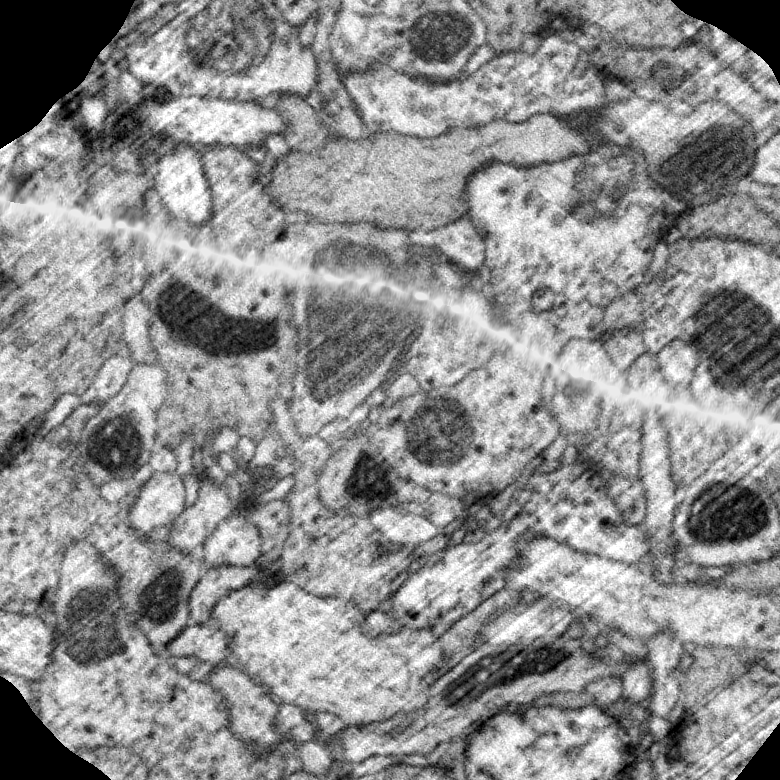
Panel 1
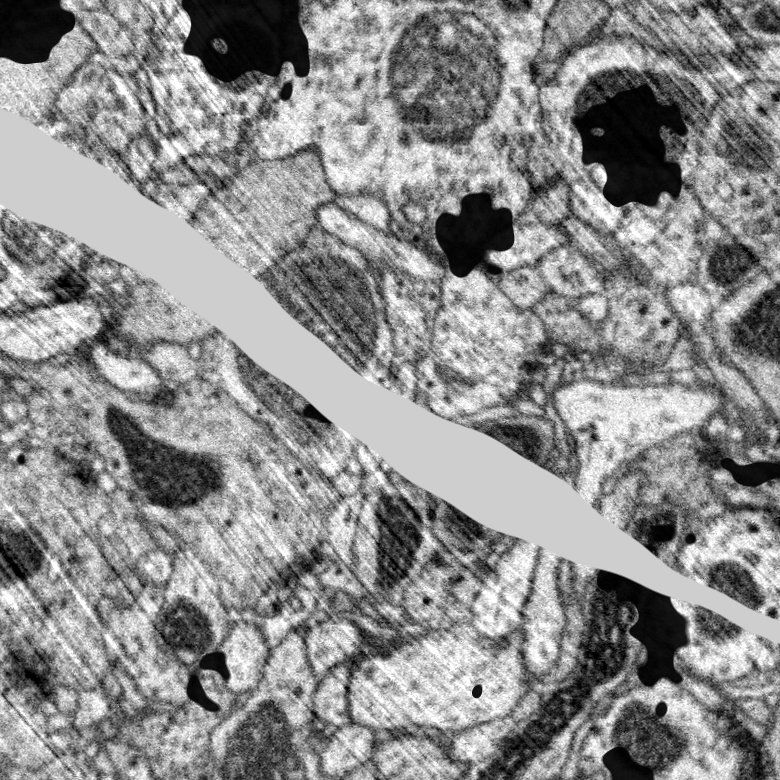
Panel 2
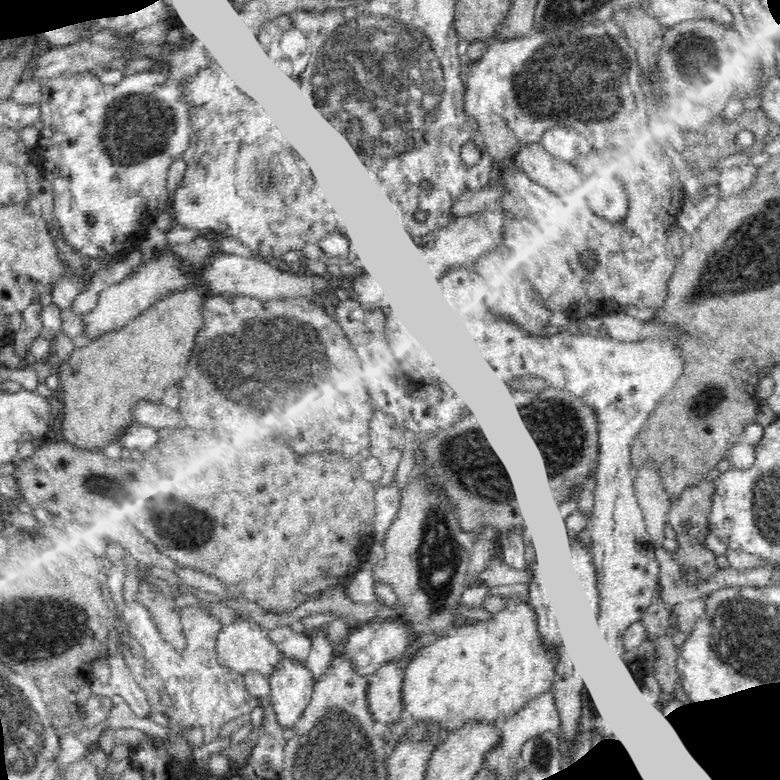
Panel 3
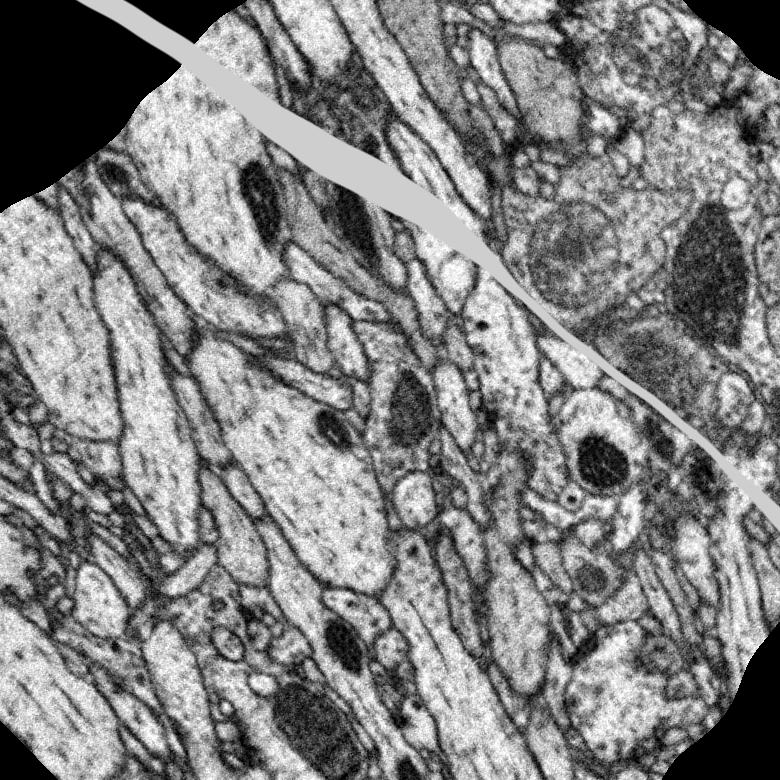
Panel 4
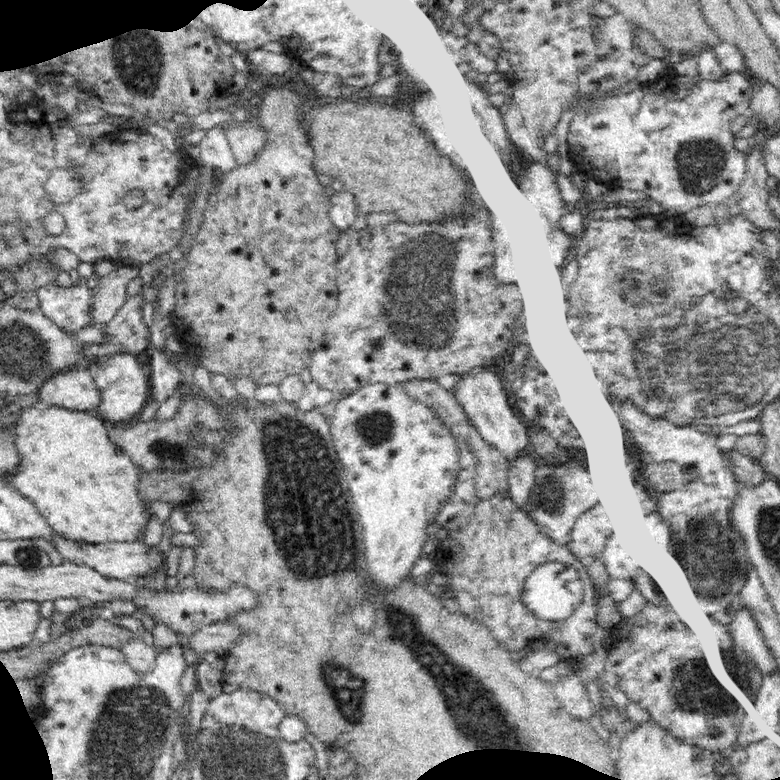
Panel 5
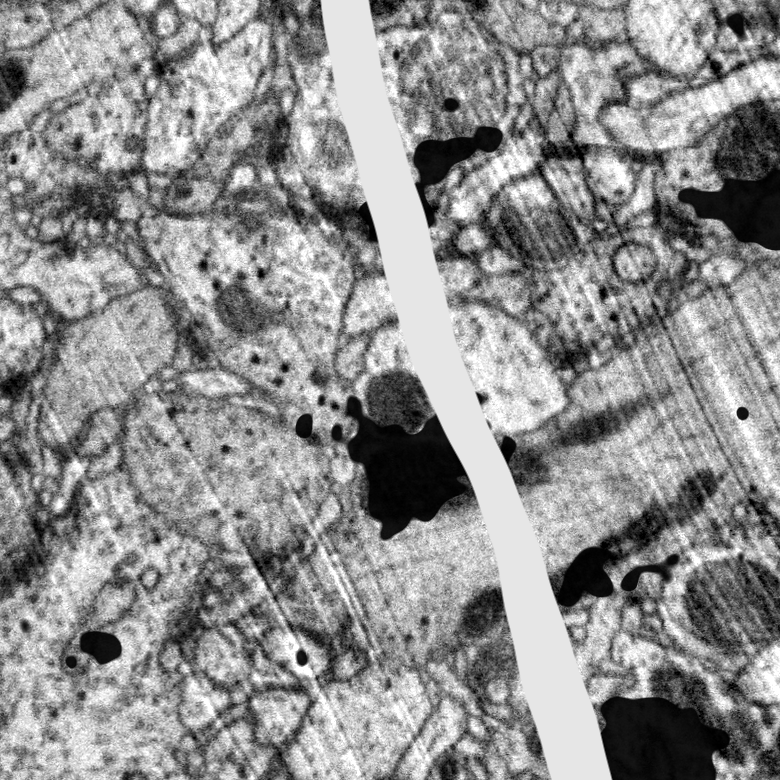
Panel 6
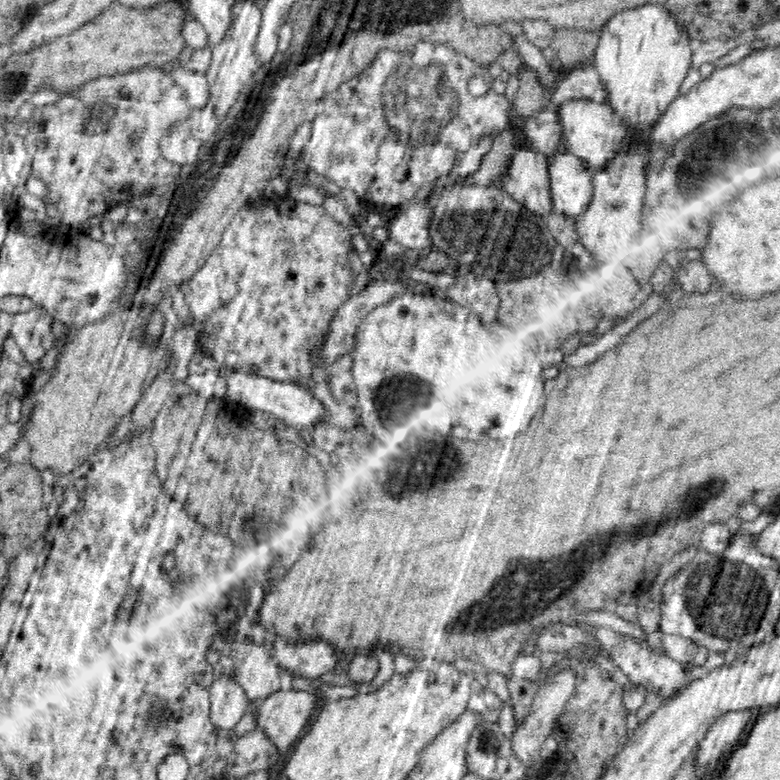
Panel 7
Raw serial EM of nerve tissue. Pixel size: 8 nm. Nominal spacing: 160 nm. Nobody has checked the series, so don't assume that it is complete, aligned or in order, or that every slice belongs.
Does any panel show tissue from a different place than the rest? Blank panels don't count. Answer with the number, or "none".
4

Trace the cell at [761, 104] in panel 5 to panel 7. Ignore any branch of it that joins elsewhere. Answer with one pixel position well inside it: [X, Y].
[208, 6]

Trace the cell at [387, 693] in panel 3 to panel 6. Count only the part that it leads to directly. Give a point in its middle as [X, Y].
[280, 712]

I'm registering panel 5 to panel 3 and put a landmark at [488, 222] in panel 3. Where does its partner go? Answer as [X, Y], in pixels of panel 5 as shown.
[538, 480]

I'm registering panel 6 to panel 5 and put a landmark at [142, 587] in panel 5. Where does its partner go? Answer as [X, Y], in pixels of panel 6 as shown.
[495, 674]

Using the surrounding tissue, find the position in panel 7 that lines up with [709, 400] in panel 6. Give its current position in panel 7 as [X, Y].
[711, 396]

